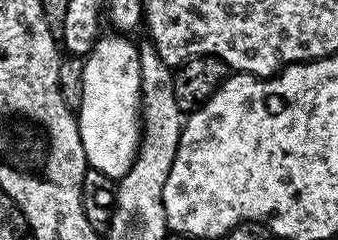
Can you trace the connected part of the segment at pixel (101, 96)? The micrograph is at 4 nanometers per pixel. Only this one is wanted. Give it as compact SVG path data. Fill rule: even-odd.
M108 32L96 39L84 58L82 72L82 104L78 111L82 148L86 152L86 160L91 169L105 174L107 178L119 180L130 172L136 149L140 143L142 128L140 114L140 51L137 43L128 36L119 36Z

